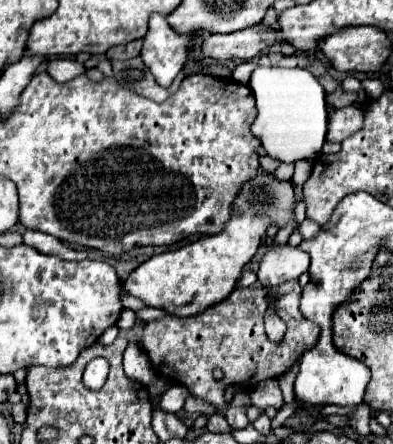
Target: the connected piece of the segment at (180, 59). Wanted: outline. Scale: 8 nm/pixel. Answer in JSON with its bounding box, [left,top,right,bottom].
[140,16,194,88]

